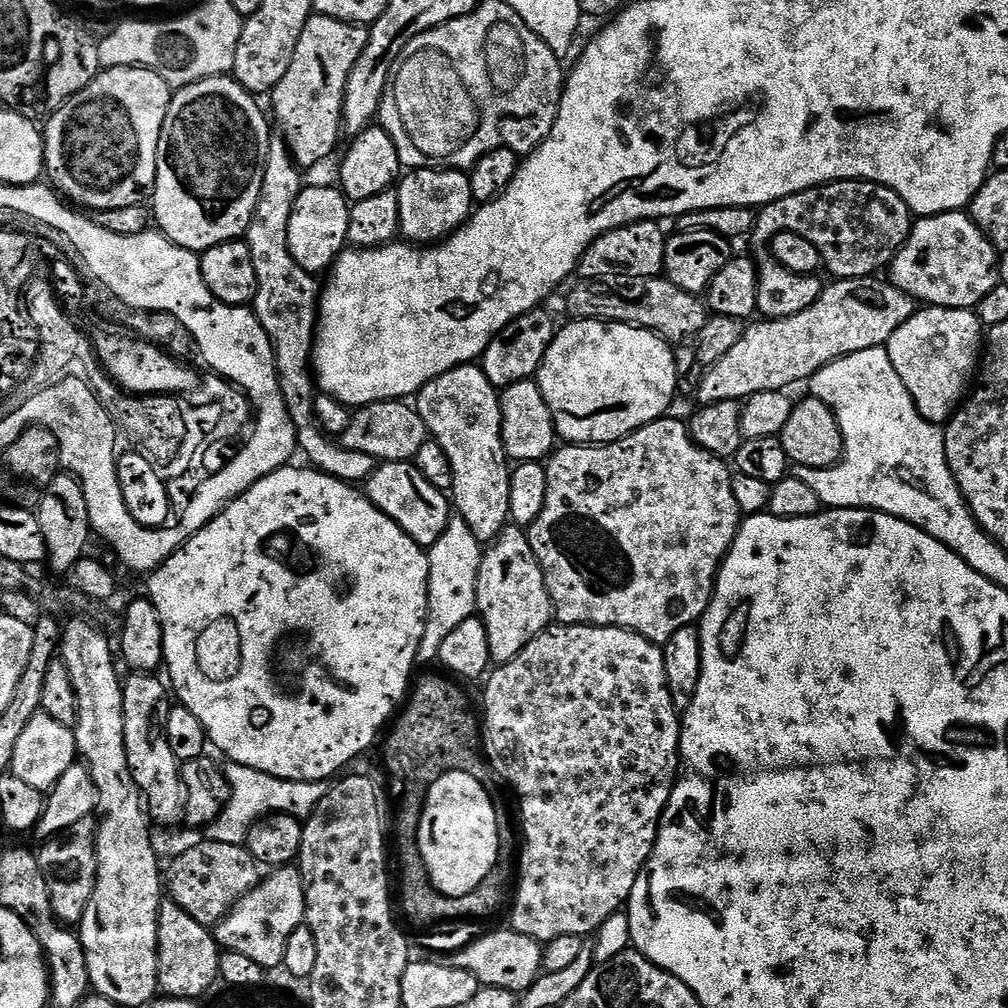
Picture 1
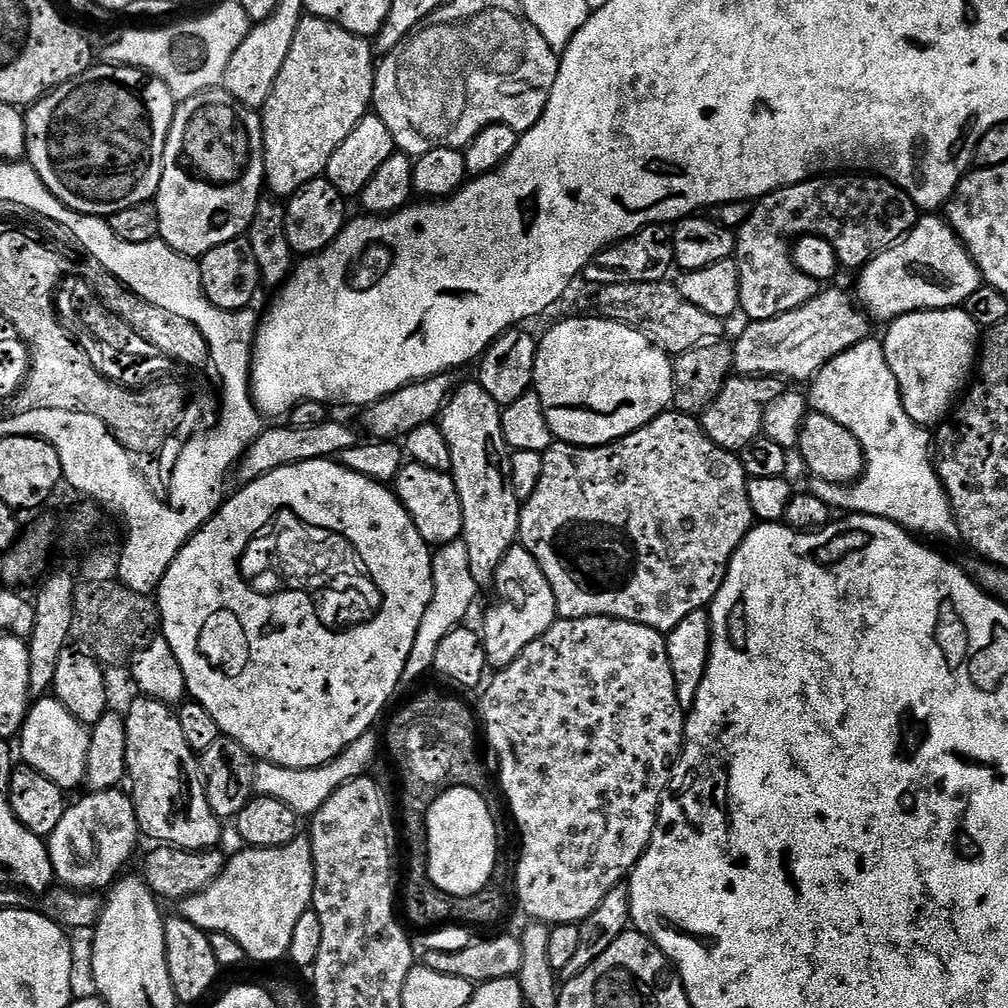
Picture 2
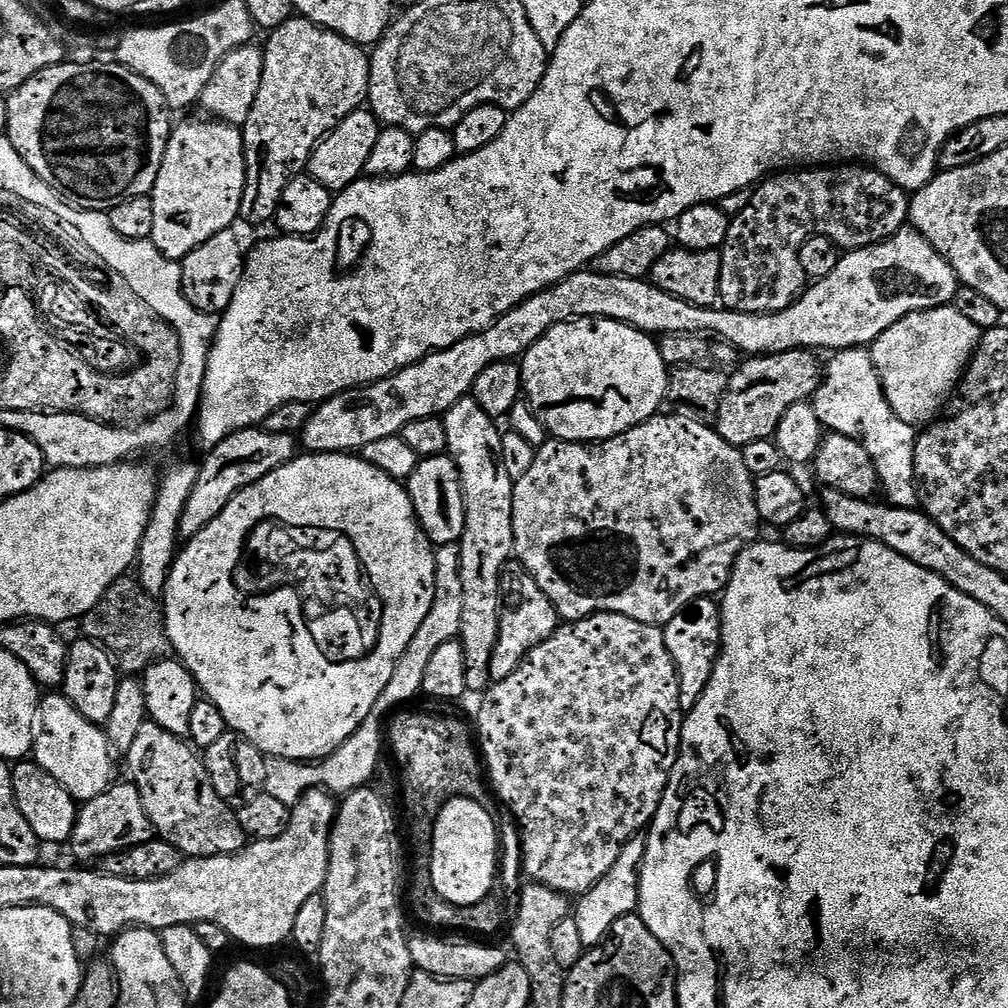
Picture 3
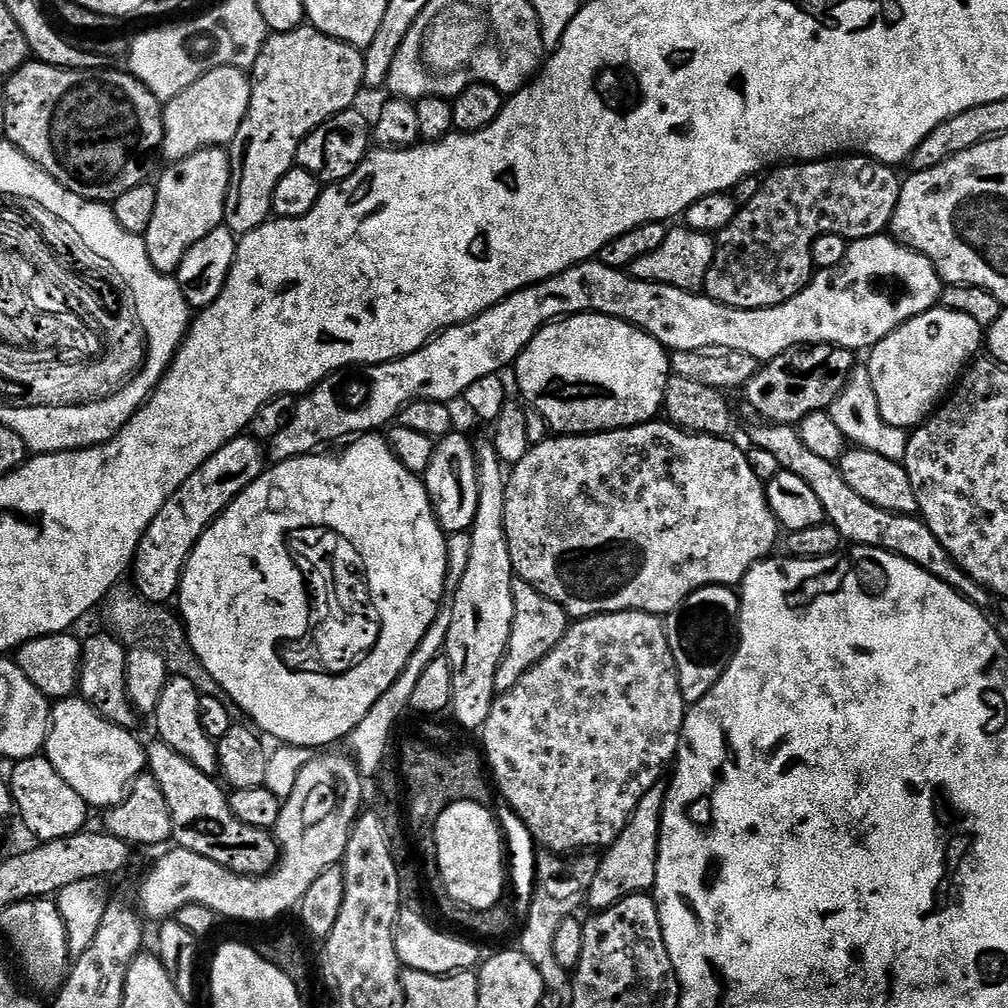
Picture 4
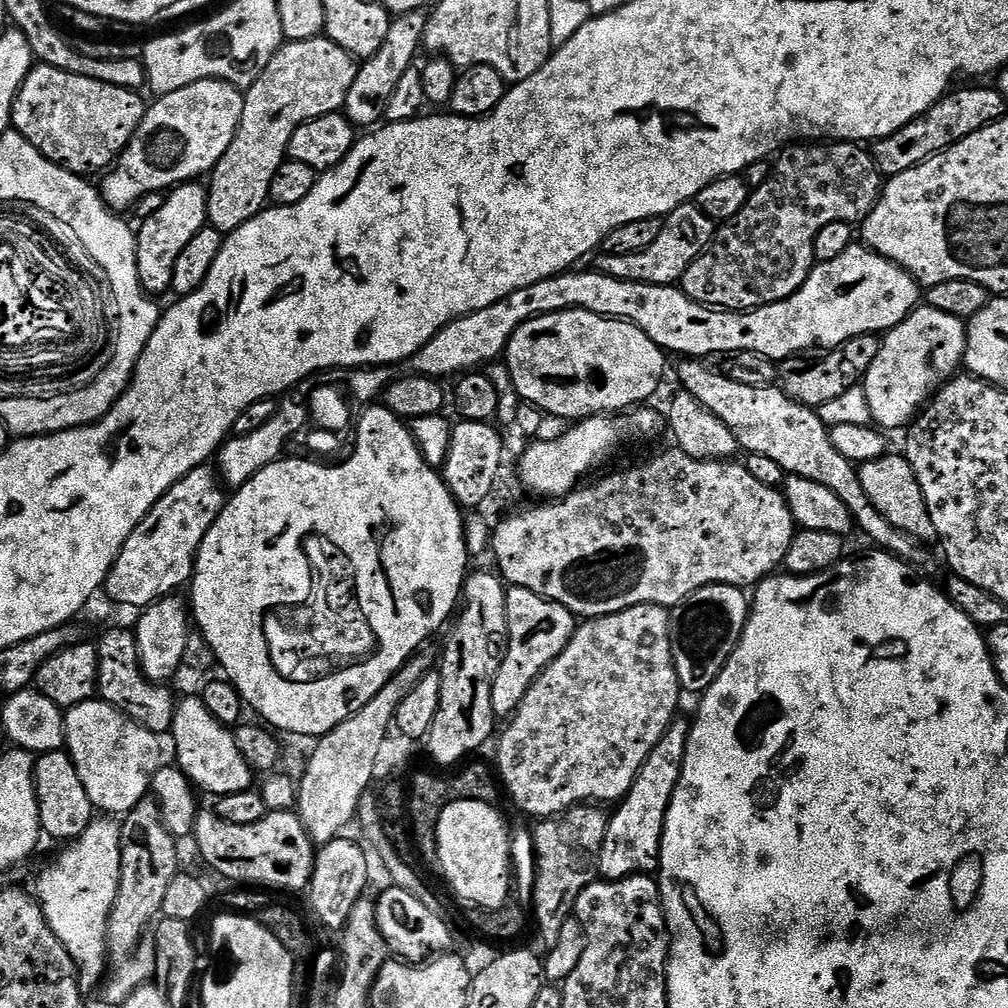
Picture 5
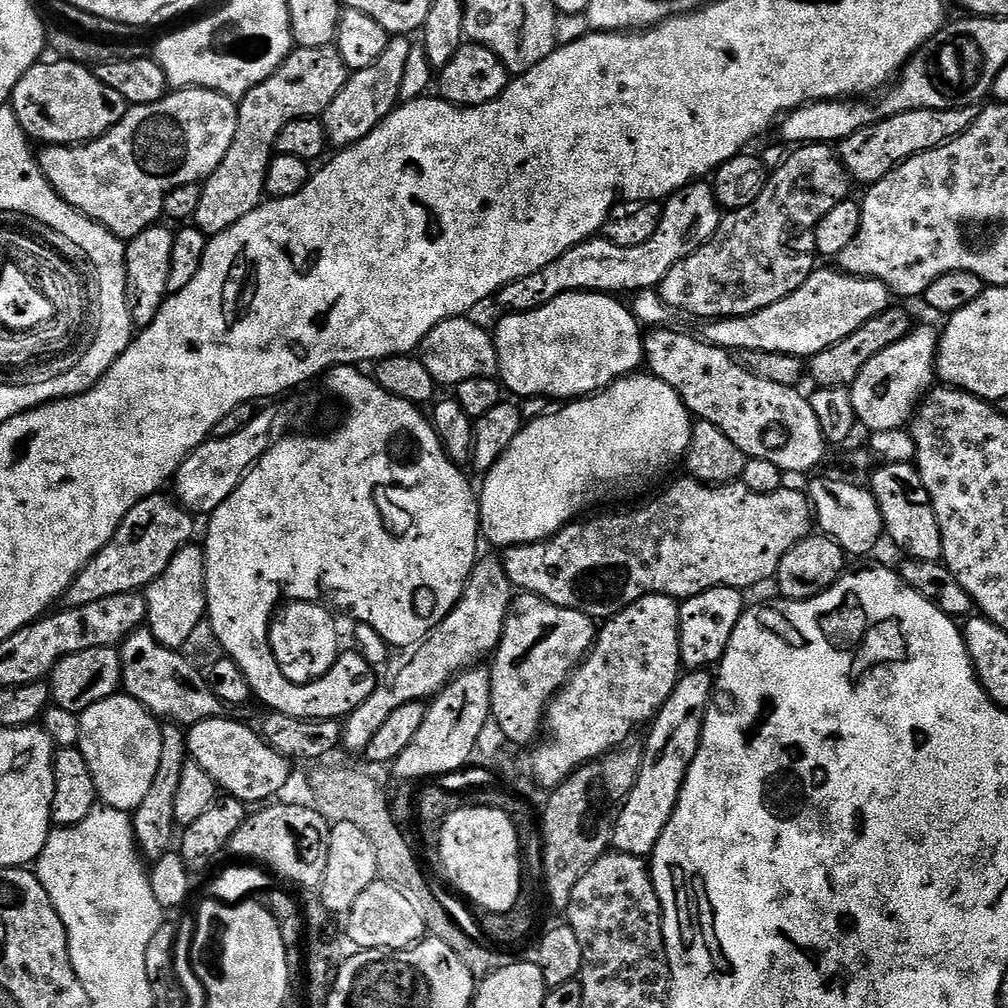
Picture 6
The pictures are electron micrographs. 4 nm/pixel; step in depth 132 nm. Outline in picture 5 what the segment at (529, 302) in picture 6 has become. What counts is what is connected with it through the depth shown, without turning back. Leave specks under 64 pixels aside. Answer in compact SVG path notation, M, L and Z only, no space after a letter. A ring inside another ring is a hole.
M694 202L678 206L664 220L662 234L654 241L654 246L642 250L638 254L626 254L625 256L599 257L599 271L607 276L613 276L619 280L630 282L642 282L643 284L671 284L675 285L690 270L690 266L700 257L705 248L712 243L718 231L717 225Z

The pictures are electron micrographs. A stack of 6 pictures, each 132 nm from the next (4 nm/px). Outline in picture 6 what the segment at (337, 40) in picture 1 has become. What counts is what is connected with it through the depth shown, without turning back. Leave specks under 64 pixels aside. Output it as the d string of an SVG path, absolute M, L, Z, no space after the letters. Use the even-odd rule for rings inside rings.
M296 46L270 78L248 91L238 102L238 130L234 142L215 174L203 181L201 200L194 217L195 227L211 238L230 230L234 222L242 222L246 214L254 211L265 199L264 179L282 130L295 120L323 117L334 98L338 98L349 75L335 46Z

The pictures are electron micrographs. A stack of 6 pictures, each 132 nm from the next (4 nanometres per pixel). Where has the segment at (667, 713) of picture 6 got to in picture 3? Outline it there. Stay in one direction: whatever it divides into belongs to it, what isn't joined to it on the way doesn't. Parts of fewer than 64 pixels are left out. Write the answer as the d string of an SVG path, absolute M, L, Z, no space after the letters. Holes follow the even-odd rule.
M638 835L618 854L618 862L610 866L610 870L588 892L579 897L574 904L574 915L578 922L578 934L582 938L585 949L595 948L608 937L608 932L618 922L618 918L633 915L640 906L640 871L647 854L648 841Z

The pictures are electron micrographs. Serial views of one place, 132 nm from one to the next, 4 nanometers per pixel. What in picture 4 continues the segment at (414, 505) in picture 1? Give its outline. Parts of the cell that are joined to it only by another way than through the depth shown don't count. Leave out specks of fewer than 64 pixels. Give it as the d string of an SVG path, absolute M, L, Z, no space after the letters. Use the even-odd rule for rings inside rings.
M454 430L448 436L435 441L436 449L430 458L430 466L422 474L424 488L432 503L432 513L445 533L467 532L478 514L478 470L473 441Z

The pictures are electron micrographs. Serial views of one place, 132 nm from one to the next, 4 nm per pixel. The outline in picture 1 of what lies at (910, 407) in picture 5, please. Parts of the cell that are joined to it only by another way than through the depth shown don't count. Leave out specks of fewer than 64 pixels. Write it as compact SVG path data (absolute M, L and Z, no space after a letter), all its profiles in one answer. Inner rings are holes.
M924 306L894 330L886 347L922 418L940 426L952 419L977 371L982 356L982 325L975 311L967 308Z

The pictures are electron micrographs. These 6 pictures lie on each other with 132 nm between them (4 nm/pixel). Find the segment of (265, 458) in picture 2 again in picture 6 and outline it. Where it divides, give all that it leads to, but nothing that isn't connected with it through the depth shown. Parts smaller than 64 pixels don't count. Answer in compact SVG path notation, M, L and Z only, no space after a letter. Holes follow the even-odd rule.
M157 494L140 500L118 526L114 538L78 574L68 588L67 607L81 608L98 598L114 598L114 594L140 592L147 589L170 566L176 554L193 543L197 521L193 513L171 495Z

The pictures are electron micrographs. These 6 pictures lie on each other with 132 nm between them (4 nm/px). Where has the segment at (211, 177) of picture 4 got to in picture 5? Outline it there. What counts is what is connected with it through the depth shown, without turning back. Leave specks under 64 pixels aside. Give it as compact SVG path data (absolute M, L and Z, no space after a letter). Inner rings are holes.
M189 182L171 189L164 197L164 205L142 220L142 226L136 232L136 253L139 278L149 294L167 293L171 289L178 254L186 250L190 238L194 238L194 234L198 234L198 230L207 224L208 189L200 182Z

